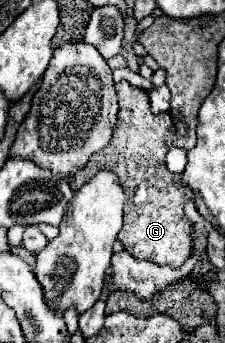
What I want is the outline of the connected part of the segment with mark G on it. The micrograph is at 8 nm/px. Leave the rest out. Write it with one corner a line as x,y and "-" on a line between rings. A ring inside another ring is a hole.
118,82
116,94
120,110
114,136
106,148
92,154
86,168
70,178
70,186
72,190
80,188
100,168
116,172
126,194
124,226
118,238
134,258
180,268
192,254
190,222
184,216
184,202
192,198
192,190
182,184
182,174
172,174
166,168
166,138
172,130
172,116
170,112
152,114
148,94
128,82

